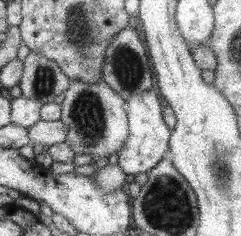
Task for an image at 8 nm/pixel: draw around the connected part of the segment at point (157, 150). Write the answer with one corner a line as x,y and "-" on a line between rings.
152,89
142,94
134,94
126,102
129,113
130,136
118,154
118,164
128,175
147,174
164,159
170,157
173,131
170,131
170,127
164,121
164,100

